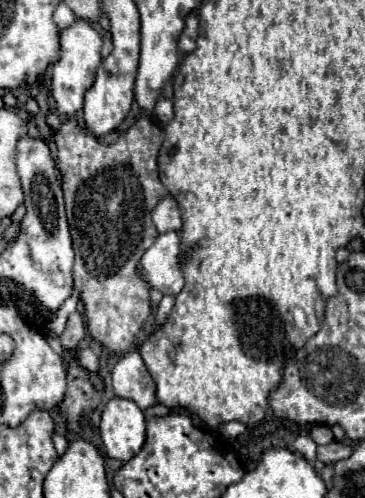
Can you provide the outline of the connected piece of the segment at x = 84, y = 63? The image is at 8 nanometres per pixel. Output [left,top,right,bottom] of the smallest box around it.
[50,18,102,116]

